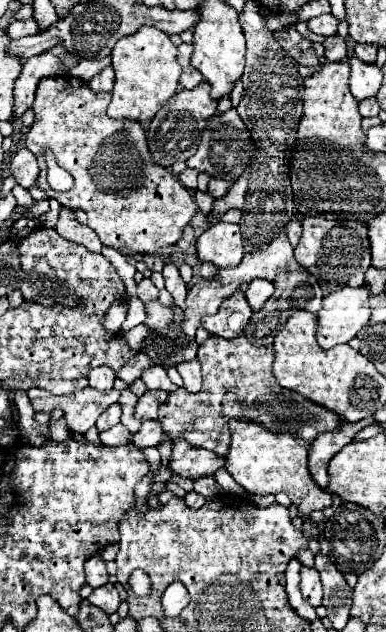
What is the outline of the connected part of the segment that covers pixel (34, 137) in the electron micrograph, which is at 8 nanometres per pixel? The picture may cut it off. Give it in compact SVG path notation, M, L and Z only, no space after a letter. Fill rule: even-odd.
M69 74L49 76L39 80L35 104L33 104L35 122L27 132L27 148L35 154L41 166L37 186L45 190L49 198L55 198L61 206L67 206L71 210L83 210L89 216L89 228L97 232L99 240L105 246L133 250L139 254L159 252L165 246L173 246L181 238L183 228L197 212L195 198L167 168L159 168L157 164L153 164L141 124L135 120L109 118L105 112L107 104L109 104L109 92L95 94L91 92L91 88L87 88L83 80L73 78ZM41 148L51 148L57 164L73 176L75 184L71 190L57 192L47 184L47 166Z

